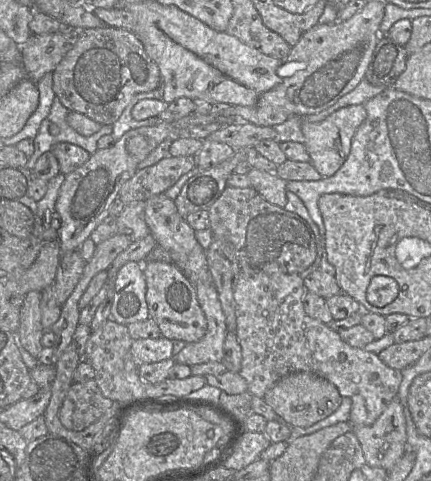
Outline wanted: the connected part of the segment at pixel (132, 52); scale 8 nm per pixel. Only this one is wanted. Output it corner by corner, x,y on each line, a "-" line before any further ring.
105,25
100,28
79,30
74,47
66,53
53,73
53,91
70,111
79,112
101,125
112,125
121,116
132,98
159,87
161,74
156,63
145,52
134,32

